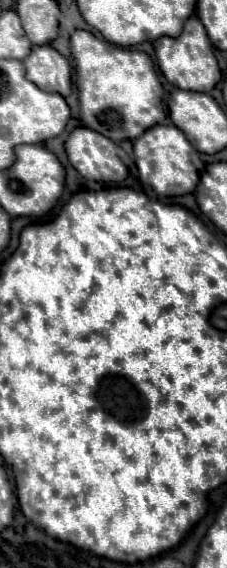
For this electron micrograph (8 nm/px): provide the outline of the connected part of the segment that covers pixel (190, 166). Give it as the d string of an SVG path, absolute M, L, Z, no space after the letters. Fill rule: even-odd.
M155 125L153 129L147 129L139 139L135 139L133 153L141 184L151 187L163 197L193 193L206 167L199 153L187 141L185 133L181 133L175 125Z

